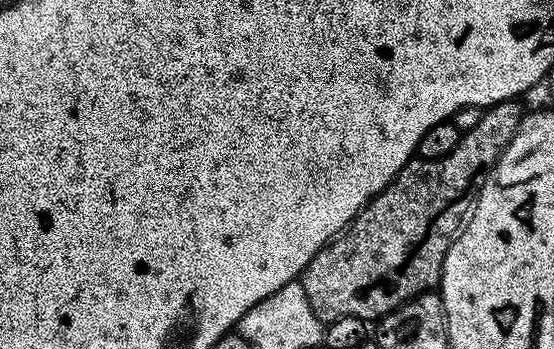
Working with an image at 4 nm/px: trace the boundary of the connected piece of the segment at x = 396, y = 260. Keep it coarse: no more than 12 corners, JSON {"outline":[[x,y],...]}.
{"outline":[[491,105],[407,165],[305,279],[334,318],[440,287],[447,252],[525,108]]}

